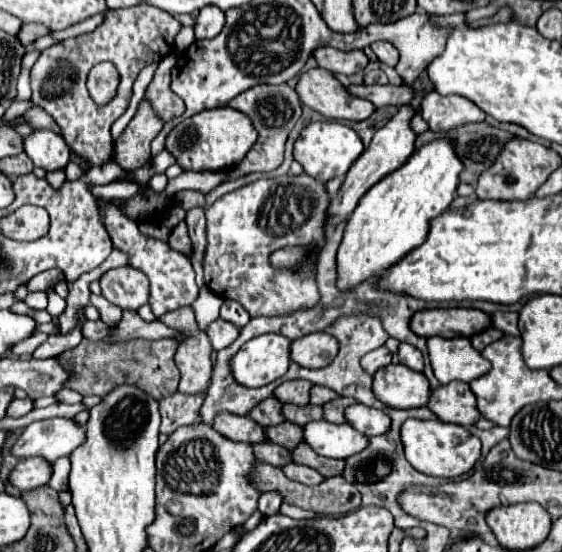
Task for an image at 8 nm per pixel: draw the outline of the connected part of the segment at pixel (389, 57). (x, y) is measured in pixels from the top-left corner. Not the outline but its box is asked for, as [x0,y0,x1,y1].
[370,42,398,66]

